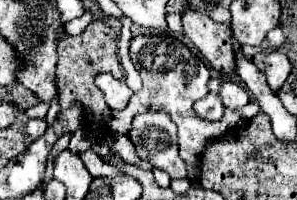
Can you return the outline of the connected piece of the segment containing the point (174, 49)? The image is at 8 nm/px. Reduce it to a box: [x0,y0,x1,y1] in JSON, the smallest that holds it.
[103,34,259,184]

